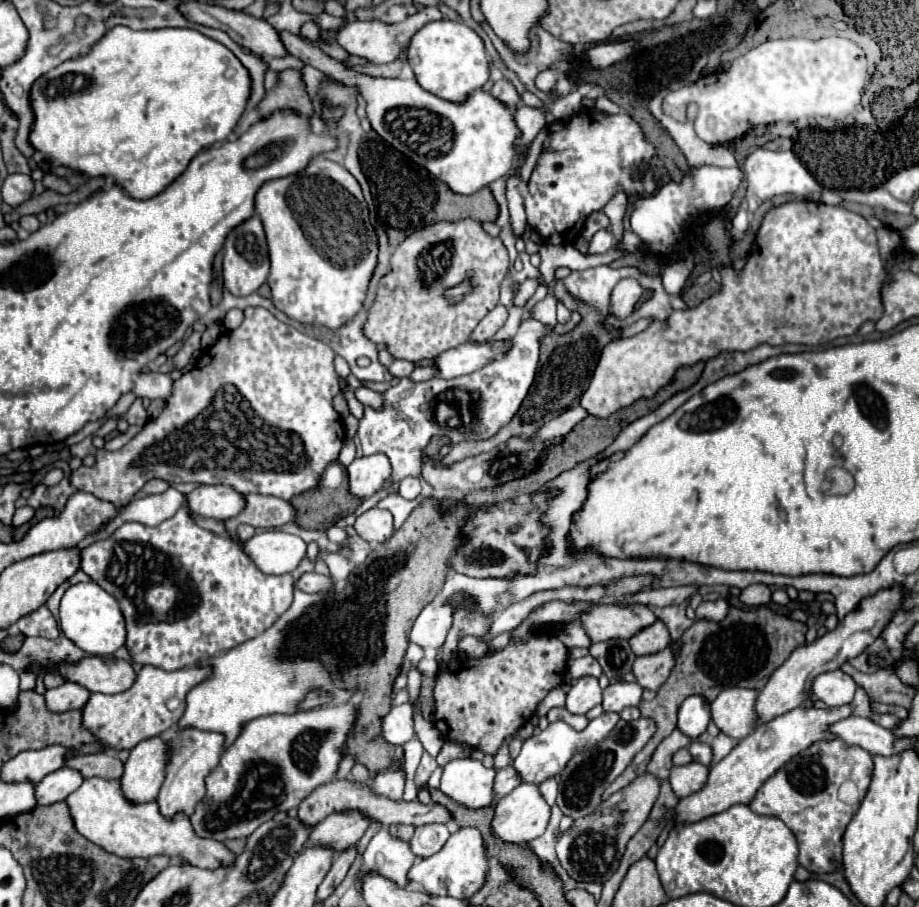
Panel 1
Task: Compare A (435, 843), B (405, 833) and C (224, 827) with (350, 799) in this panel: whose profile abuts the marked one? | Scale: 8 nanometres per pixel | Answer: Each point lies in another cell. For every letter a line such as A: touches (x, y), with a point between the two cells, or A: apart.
A: touches (432, 822)
B: touches (401, 824)
C: touches (313, 790)

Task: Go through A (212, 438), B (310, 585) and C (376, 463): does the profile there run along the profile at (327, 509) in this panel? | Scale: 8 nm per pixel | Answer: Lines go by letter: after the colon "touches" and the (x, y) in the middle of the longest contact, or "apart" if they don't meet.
A: touches (299, 494)
B: apart
C: touches (355, 497)

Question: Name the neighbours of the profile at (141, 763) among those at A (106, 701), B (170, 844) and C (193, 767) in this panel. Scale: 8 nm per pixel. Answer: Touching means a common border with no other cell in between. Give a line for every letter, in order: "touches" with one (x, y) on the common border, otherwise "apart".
A: touches (145, 740)
B: touches (128, 800)
C: touches (165, 769)

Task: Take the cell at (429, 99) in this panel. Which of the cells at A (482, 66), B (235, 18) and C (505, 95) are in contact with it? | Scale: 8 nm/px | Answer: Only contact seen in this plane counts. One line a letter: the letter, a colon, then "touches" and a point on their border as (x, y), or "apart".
A: touches (444, 98)
B: touches (284, 43)
C: touches (500, 101)

